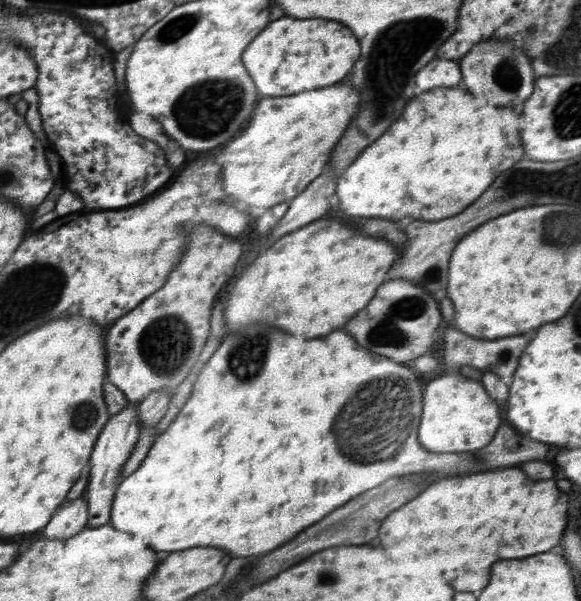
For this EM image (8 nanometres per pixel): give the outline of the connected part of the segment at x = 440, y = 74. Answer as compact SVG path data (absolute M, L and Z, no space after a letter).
M433 58L428 65L415 73L414 79L416 85L424 91L430 91L434 87L454 87L462 79L460 71L459 62L456 60Z

